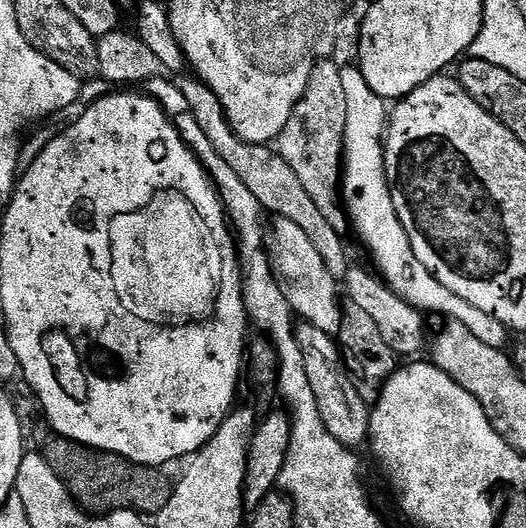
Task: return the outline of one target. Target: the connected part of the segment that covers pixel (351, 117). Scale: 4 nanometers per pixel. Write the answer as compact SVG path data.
M357 66L343 67L342 77L344 94L348 101L348 126L340 199L350 218L353 231L355 233L358 231L363 246L370 251L370 256L374 259L373 267L377 275L412 307L426 314L435 312L436 315L442 316L441 318L460 322L468 326L468 330L472 330L472 334L476 334L480 342L493 348L505 349L508 329L496 318L484 314L484 310L476 310L476 306L464 302L460 294L452 294L452 290L448 290L448 286L440 283L430 273L428 266L424 266L424 262L416 258L412 242L396 214L394 193L386 177L384 137L388 131L387 101L380 99L376 90L372 90L372 86L364 82L364 74Z

